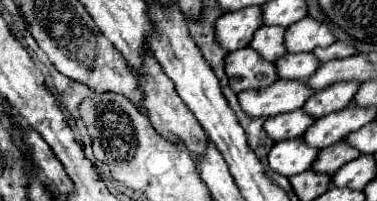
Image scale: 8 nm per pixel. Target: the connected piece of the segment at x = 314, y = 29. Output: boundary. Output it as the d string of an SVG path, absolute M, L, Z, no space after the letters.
M305 17L291 27L287 27L285 33L285 47L291 53L301 53L301 51L313 51L315 47L329 47L335 43L335 35L331 33L327 23L321 23L313 17Z

